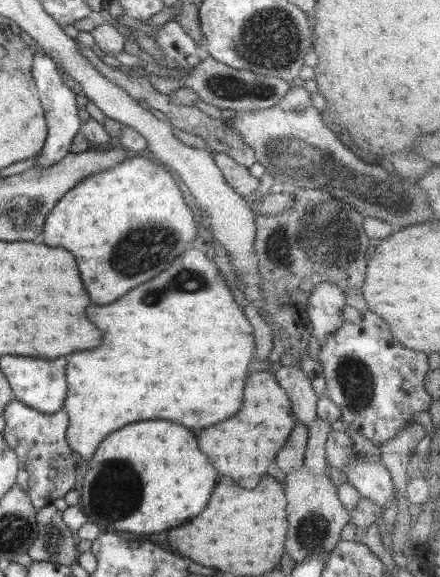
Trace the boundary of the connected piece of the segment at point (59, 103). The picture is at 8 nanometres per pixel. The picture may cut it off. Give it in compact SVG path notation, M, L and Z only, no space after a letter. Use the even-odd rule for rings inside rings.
M35 51L33 63L31 64L31 75L34 79L34 84L37 86L37 96L44 110L44 118L46 120L47 135L40 149L40 152L34 157L33 168L48 169L50 165L56 164L69 153L70 145L74 140L74 136L79 131L80 118L74 103L75 94L62 82L62 77L58 75L55 64L39 52Z

